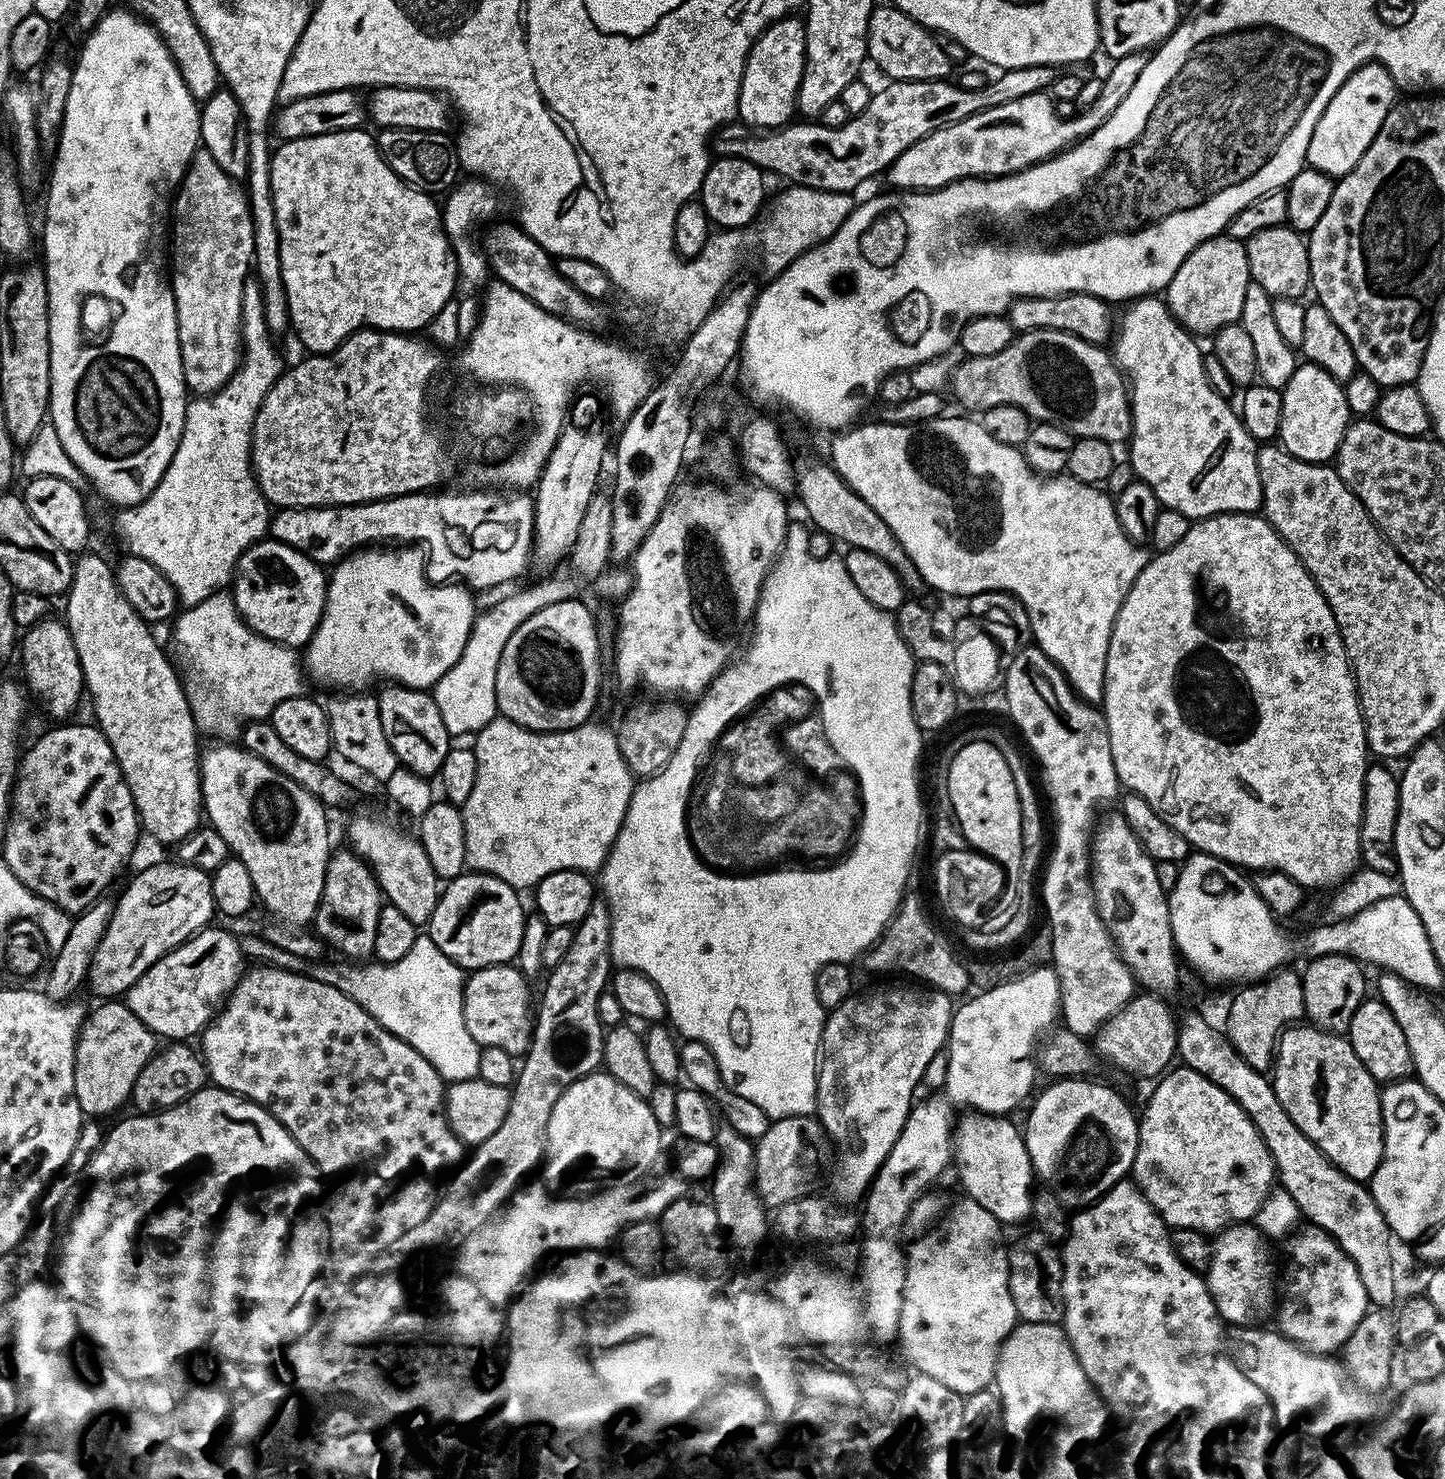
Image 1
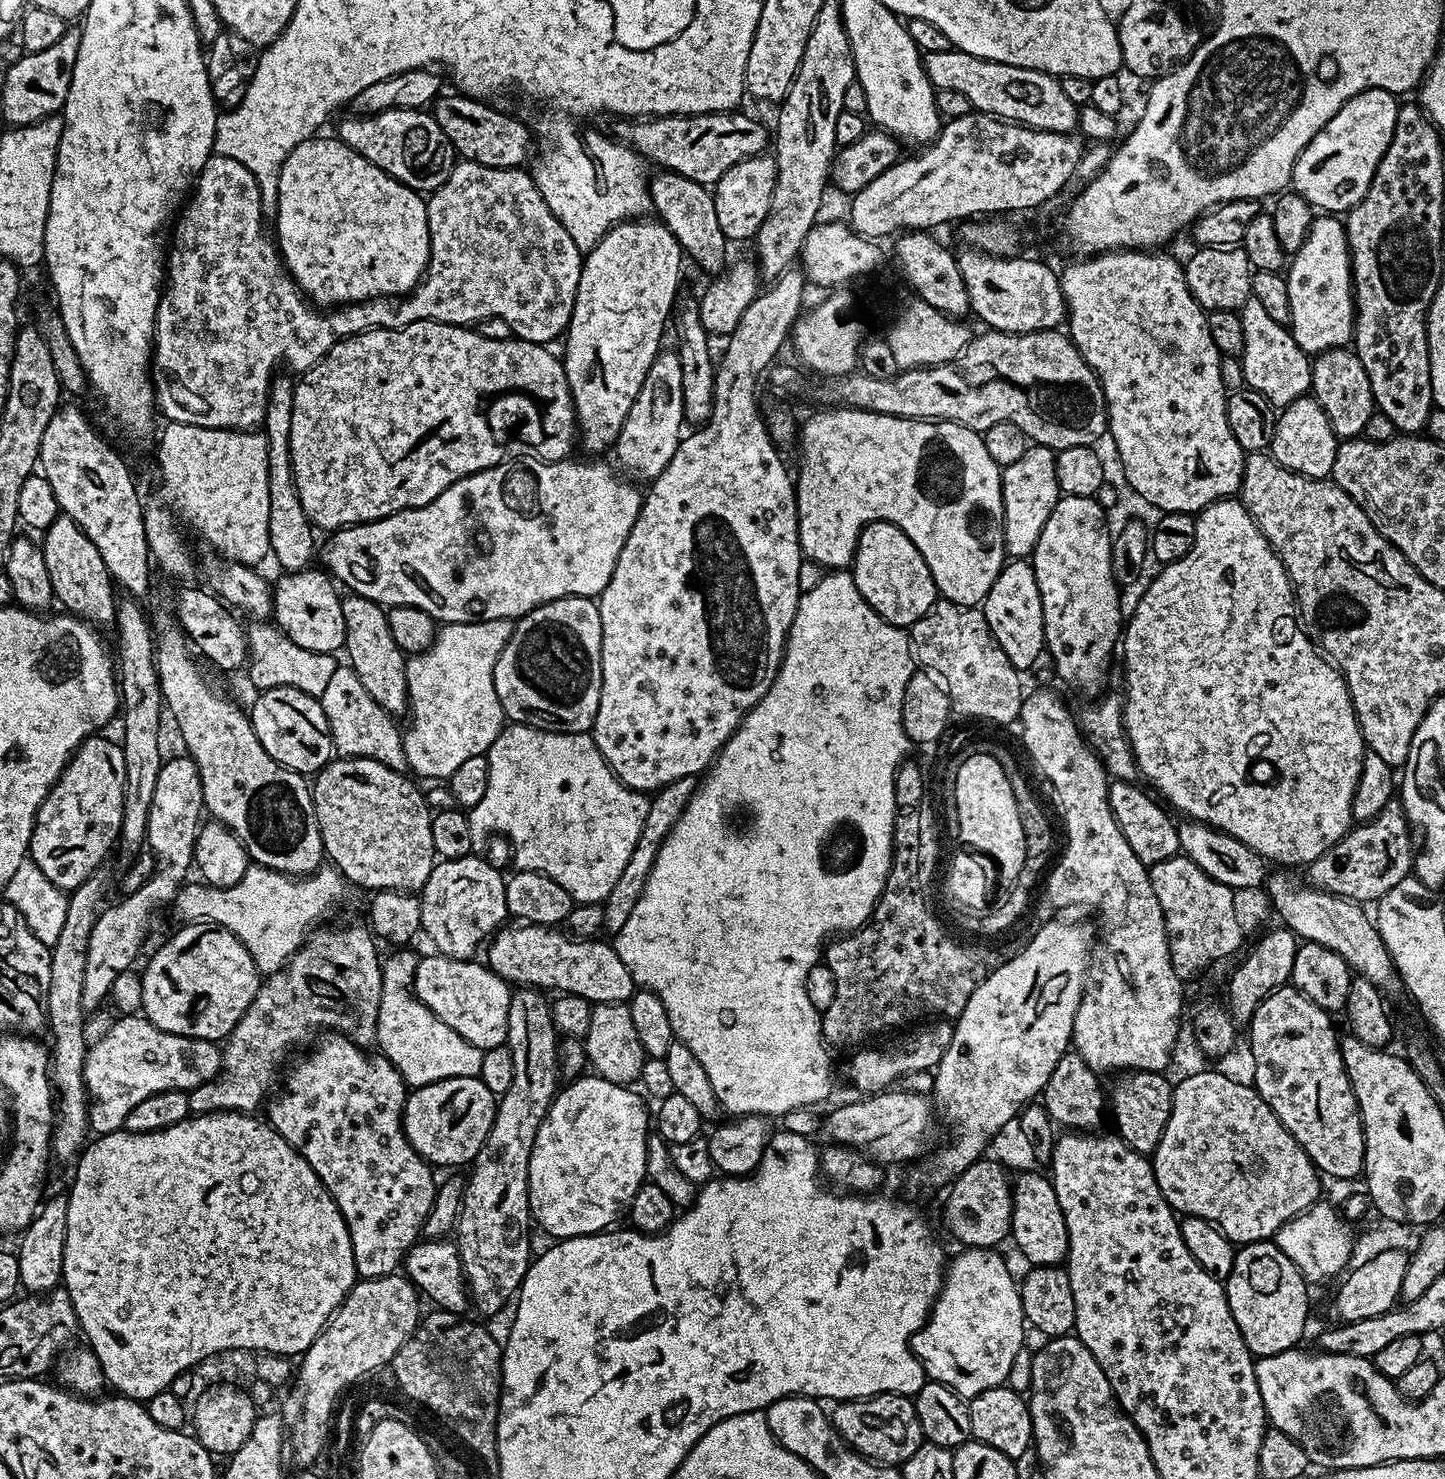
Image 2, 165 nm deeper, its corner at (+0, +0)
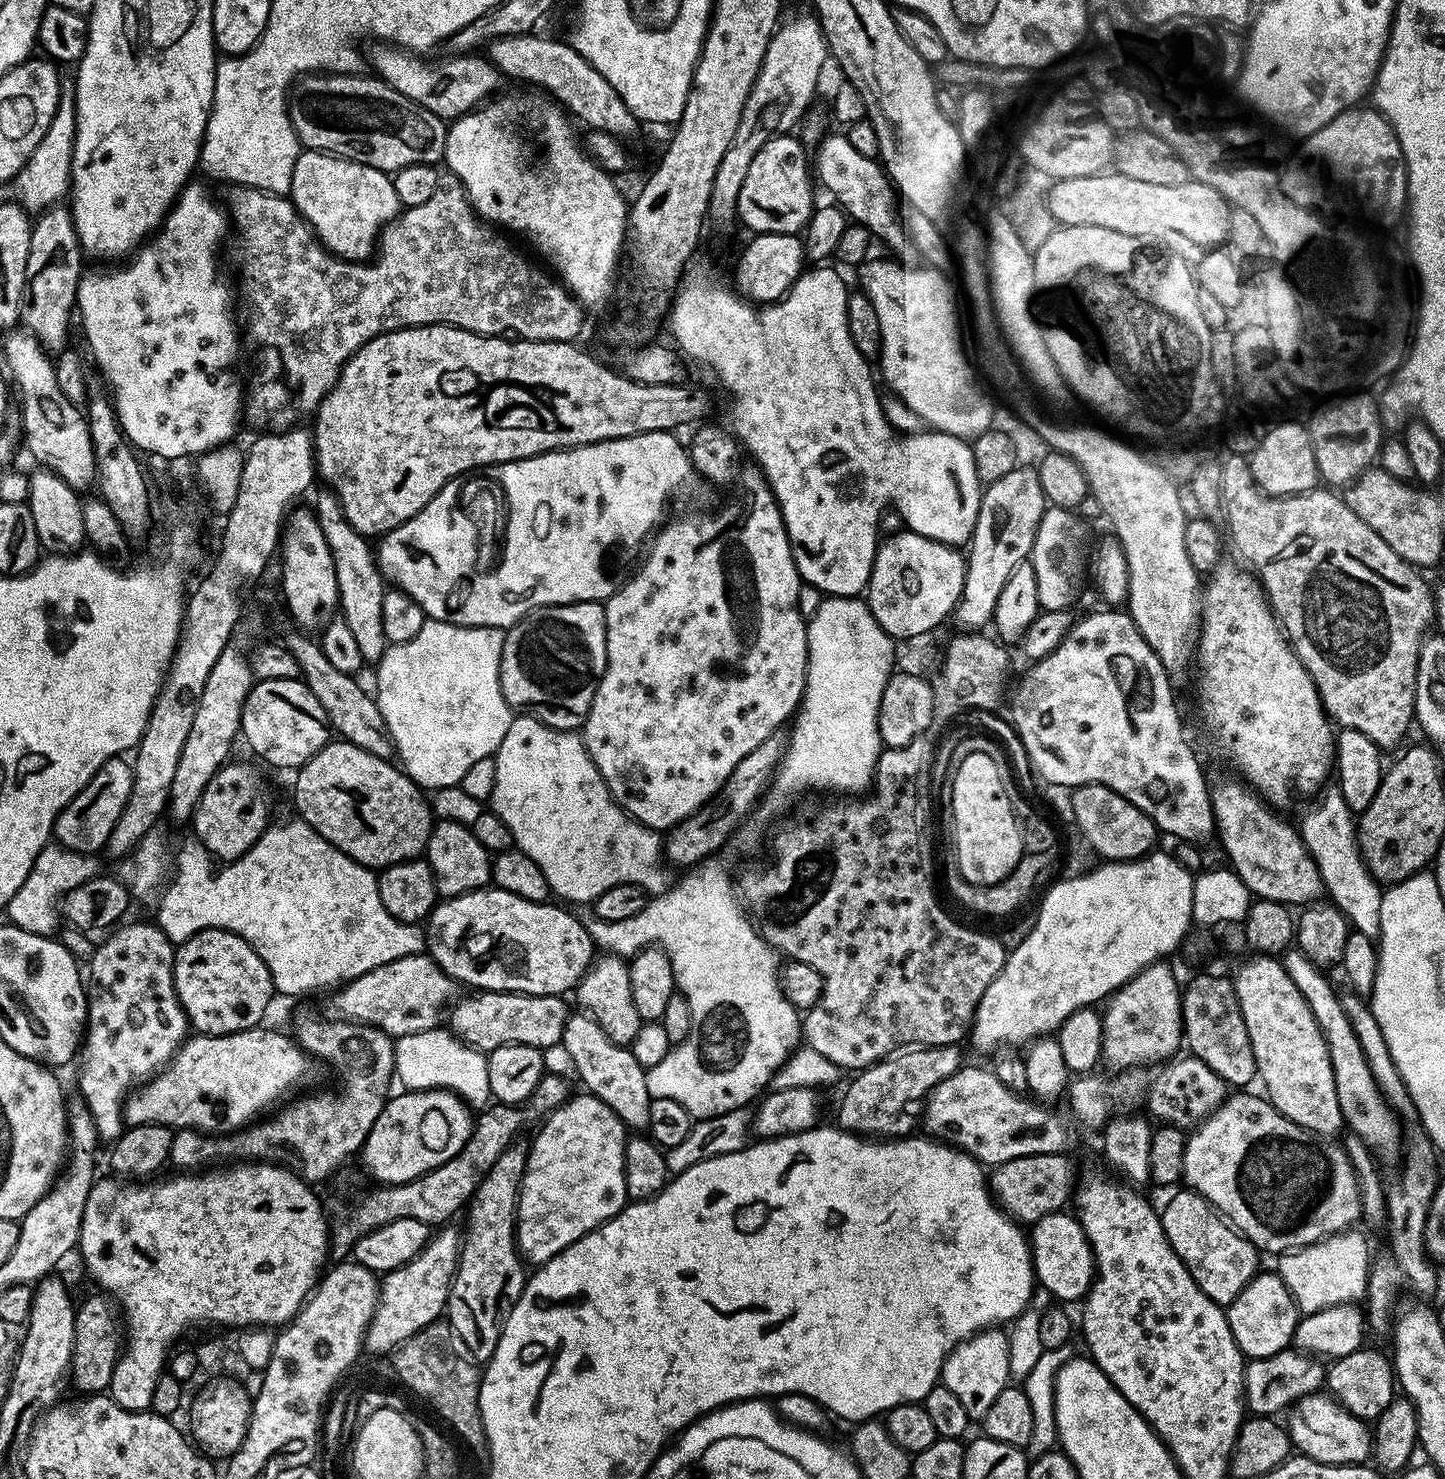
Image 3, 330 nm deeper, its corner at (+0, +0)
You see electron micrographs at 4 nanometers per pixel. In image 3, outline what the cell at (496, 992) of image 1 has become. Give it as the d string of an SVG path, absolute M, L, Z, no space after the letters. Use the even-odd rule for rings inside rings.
M407 956L394 958L394 962L386 962L386 966L378 966L378 970L370 970L358 978L347 981L339 990L333 991L328 1000L328 1008L333 1017L350 1020L353 1024L368 1024L372 1028L382 1030L387 1036L399 1038L406 1034L429 1032L431 1028L441 1023L440 1011L449 1007L448 999L452 996L454 981L433 962L431 956Z

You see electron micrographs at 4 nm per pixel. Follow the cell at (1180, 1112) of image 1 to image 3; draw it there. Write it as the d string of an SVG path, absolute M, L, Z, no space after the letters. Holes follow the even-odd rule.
M1231 1093L1215 1111L1191 1129L1190 1135L1184 1141L1183 1183L1191 1191L1197 1192L1199 1196L1205 1196L1208 1203L1221 1216L1225 1217L1241 1236L1245 1236L1256 1249L1264 1254L1267 1254L1267 1252L1276 1252L1275 1254L1294 1252L1298 1248L1305 1248L1320 1240L1326 1240L1329 1236L1335 1236L1338 1232L1349 1231L1355 1225L1352 1223L1356 1219L1359 1221L1362 1216L1360 1211L1360 1180L1354 1174L1351 1158L1345 1154L1344 1149L1335 1139L1318 1136L1314 1132L1307 1132L1305 1128L1298 1126L1293 1120L1288 1120L1281 1112L1277 1111L1270 1100L1250 1093Z

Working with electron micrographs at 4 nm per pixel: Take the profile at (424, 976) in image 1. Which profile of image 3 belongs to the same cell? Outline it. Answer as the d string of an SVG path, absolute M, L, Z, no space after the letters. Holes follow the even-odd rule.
M440 1026L436 1027L436 1040L438 1042L420 1042L412 1040L412 1034L399 1037L395 1041L395 1079L401 1080L404 1083L403 1087L408 1090L442 1088L459 1096L469 1109L483 1109L492 1100L490 1074L486 1071L487 1055L473 1047L471 1050L466 1050L466 1044L459 1036Z

